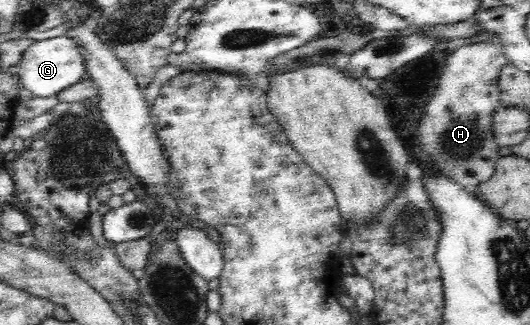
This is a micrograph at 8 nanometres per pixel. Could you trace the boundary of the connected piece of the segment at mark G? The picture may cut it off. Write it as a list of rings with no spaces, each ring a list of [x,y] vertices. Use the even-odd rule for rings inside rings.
[[[67,35],[39,40],[24,51],[16,74],[23,89],[35,97],[53,97],[87,78],[87,64],[81,44]]]

